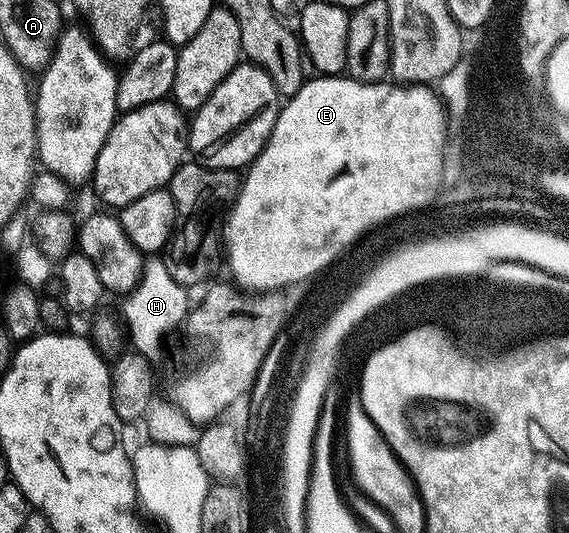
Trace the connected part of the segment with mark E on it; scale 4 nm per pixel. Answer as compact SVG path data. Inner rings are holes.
M310 77L307 78L306 82L302 84L300 90L292 96L289 96L281 104L278 120L276 125L272 129L272 133L268 137L268 141L264 145L264 149L260 154L254 158L254 162L250 164L249 167L245 168L244 178L241 180L238 189L238 198L234 200L228 214L224 219L224 255L225 258L230 258L230 271L234 274L233 280L240 285L258 290L271 292L276 291L280 287L284 287L292 282L298 282L301 279L309 280L318 271L324 270L330 266L336 259L339 258L347 249L353 248L355 244L359 241L358 235L362 235L365 231L370 231L373 229L377 223L386 223L389 219L394 219L397 215L406 215L410 213L418 213L422 211L422 208L418 206L419 201L422 201L425 205L431 202L428 197L428 192L434 191L434 184L436 182L436 165L438 160L443 157L443 151L446 148L446 138L447 138L447 110L437 94L429 86L426 85L403 85L397 81L383 81L380 83L361 83L355 79L349 77Z

